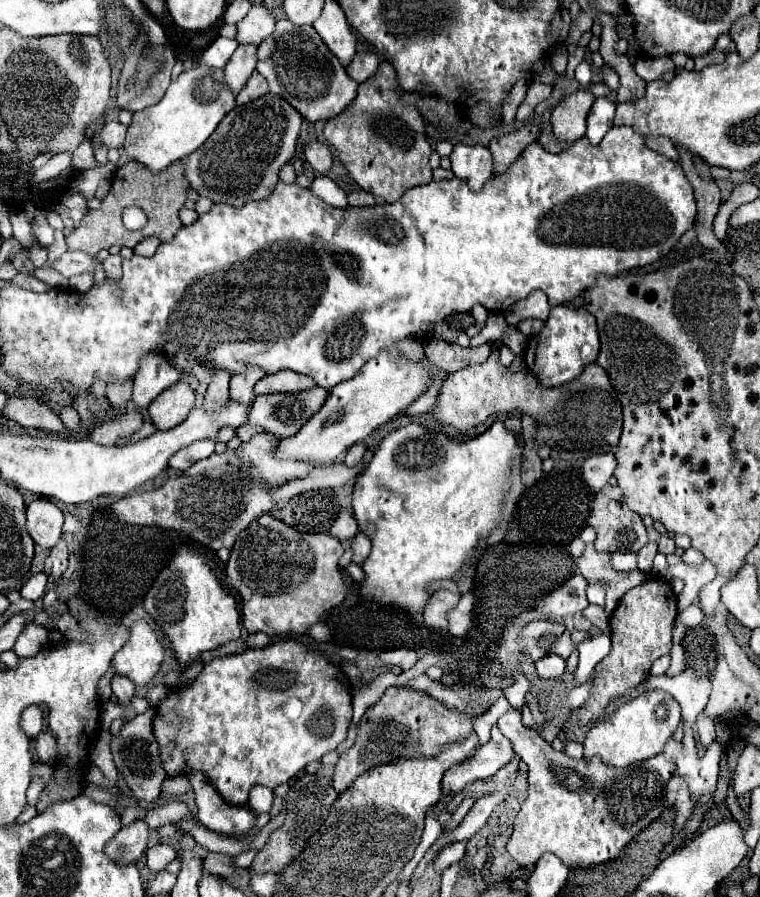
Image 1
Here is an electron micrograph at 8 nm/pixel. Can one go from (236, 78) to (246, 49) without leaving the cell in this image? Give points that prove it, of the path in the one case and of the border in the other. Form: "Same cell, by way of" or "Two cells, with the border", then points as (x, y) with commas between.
Same cell, by way of (248, 63)

